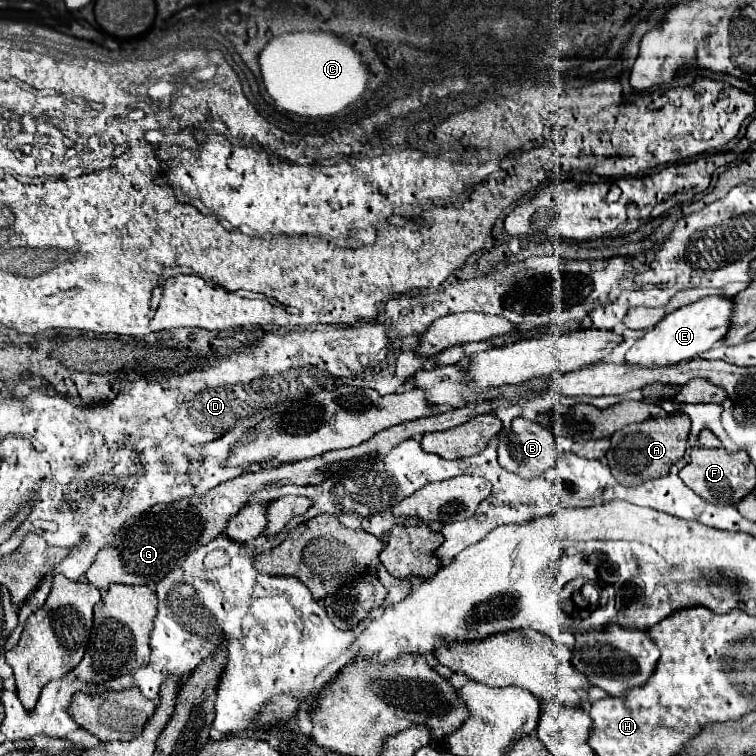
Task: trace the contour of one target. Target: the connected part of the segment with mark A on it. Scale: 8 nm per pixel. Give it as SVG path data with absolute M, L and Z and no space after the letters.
M684 413L650 419L644 423L628 425L626 429L612 435L612 447L608 451L608 463L616 481L624 487L642 485L644 481L666 477L670 467L680 461L688 449L690 435L690 419Z

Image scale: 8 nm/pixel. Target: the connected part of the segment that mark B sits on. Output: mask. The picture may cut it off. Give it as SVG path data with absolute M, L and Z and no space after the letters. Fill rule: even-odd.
M518 417L512 421L510 437L506 441L502 441L498 447L498 461L504 469L512 471L514 475L518 475L522 479L534 479L538 475L542 475L546 469L550 469L560 459L560 453L562 451L556 443L554 435L548 429L544 429L538 423L532 423L528 419Z

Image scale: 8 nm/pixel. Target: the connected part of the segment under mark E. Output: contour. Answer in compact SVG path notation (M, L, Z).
M706 297L692 305L676 309L628 349L626 365L658 369L658 367L672 367L672 365L688 363L690 359L696 359L698 355L708 351L716 341L724 337L730 323L730 309L732 309L730 297Z

